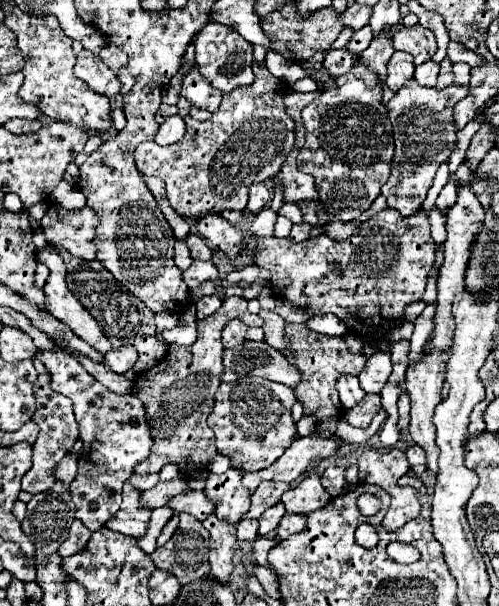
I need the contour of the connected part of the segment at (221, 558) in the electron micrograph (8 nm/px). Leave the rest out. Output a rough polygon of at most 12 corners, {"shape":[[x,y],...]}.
{"shape":[[211,513],[209,577],[229,581],[235,525]]}

